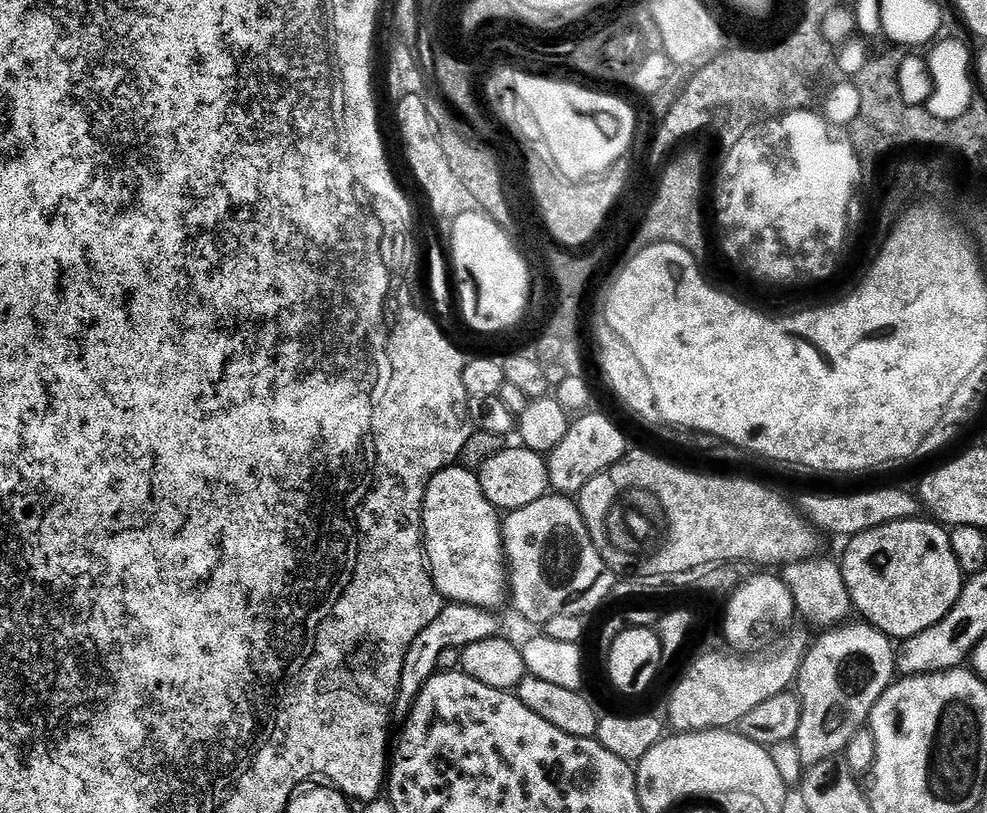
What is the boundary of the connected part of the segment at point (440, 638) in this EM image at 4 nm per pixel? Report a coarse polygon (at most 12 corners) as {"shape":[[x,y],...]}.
{"shape":[[445,603],[398,670],[407,717],[451,648],[501,635],[495,611]]}

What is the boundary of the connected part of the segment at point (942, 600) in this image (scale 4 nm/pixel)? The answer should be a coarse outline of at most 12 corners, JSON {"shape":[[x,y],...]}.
{"shape":[[949,529],[851,537],[853,609],[896,642],[942,622],[966,573]]}

